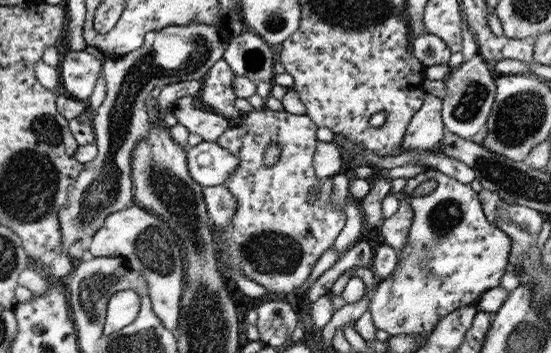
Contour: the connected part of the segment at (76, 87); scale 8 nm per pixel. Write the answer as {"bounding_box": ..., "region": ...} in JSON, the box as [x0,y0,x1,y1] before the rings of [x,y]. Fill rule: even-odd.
{"bounding_box":[57,51,102,103],"region":[[[84,51],[61,53],[57,71],[60,85],[69,98],[82,103],[91,95],[96,78],[100,75],[102,63],[94,55]]]}

